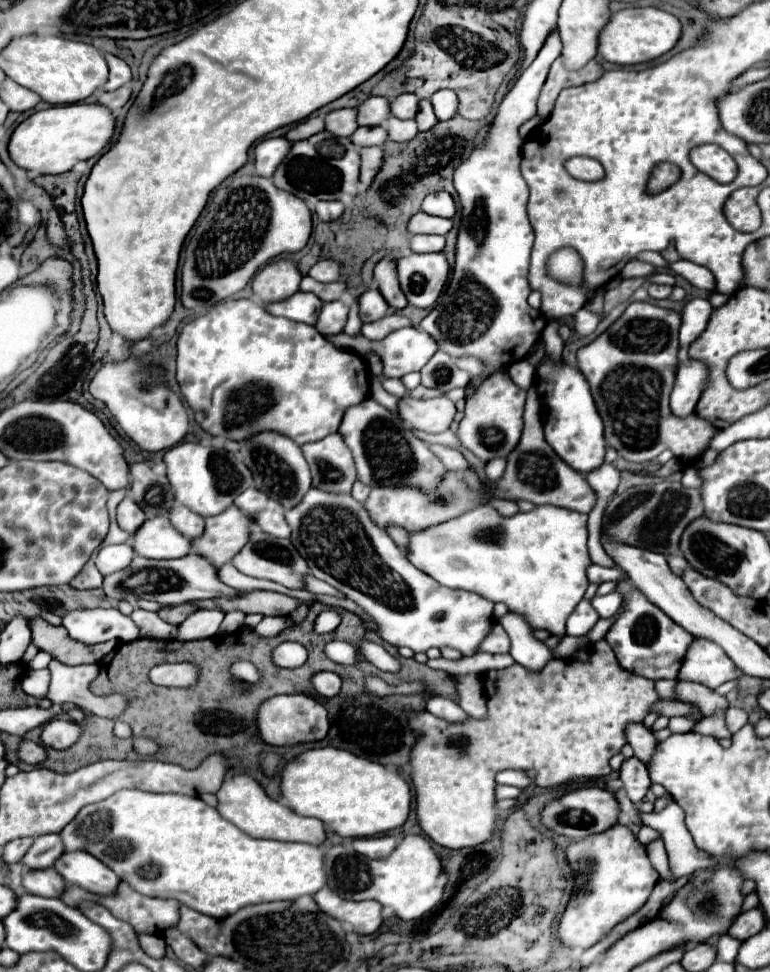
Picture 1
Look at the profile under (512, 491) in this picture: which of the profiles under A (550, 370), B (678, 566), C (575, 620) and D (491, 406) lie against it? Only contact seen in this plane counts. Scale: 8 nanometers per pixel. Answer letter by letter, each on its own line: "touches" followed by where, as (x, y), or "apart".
A: touches (547, 440)
B: apart
C: apart
D: touches (522, 427)

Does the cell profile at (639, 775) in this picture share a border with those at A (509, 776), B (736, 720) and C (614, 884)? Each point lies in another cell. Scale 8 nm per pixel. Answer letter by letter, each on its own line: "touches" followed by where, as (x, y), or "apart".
A: apart
B: apart
C: apart

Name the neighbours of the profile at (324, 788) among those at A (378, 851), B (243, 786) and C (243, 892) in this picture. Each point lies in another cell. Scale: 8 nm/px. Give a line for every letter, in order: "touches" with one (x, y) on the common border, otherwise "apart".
A: touches (371, 836)
B: touches (302, 815)
C: apart

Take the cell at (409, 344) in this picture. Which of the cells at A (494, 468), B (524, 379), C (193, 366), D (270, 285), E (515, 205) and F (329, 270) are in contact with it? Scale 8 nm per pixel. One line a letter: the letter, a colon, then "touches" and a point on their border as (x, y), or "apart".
A: apart
B: apart
C: touches (344, 348)
D: apart
E: touches (429, 335)
F: apart

